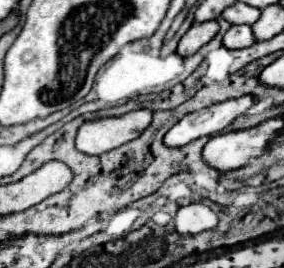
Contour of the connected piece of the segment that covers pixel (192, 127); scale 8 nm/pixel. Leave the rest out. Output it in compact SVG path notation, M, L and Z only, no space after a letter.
M245 95L239 99L229 99L191 115L185 115L179 123L175 123L163 137L165 147L183 147L199 137L211 137L231 125L231 121L243 115L253 105L253 97Z

